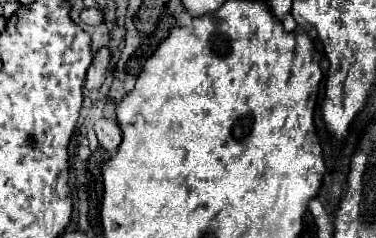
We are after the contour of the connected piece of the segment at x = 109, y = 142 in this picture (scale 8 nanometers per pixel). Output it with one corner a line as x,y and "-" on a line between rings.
98,119
94,123
94,131
96,131
96,137
100,141
100,145
114,153
122,141
122,135
120,135
120,129
118,129
118,123
112,121
112,119

